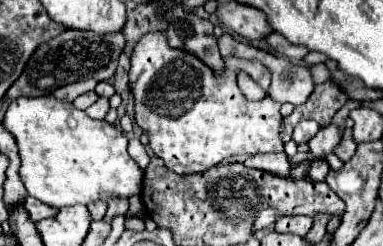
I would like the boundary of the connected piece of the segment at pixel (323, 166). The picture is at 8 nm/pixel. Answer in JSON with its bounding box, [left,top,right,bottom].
[310,160,330,180]

